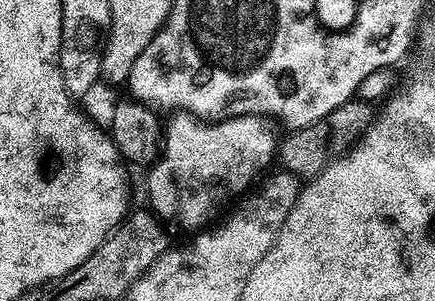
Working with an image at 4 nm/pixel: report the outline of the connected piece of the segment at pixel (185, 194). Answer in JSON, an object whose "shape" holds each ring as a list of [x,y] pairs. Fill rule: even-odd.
{"shape":[[[181,111],[175,112],[171,117],[174,118],[170,122],[167,120],[164,125],[160,156],[153,165],[149,166],[147,172],[150,173],[146,177],[146,193],[150,196],[151,205],[149,208],[165,222],[179,221],[184,228],[190,229],[189,231],[198,231],[215,220],[214,212],[225,201],[233,202],[241,198],[255,184],[254,176],[273,157],[275,160],[276,137],[274,141],[273,131],[266,126],[269,124],[260,117],[229,117],[227,121],[209,123],[193,117],[191,113]]]}

